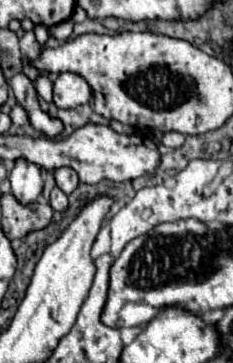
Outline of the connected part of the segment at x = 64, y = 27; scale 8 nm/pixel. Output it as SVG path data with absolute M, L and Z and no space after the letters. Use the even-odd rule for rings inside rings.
M72 20L60 22L58 26L52 26L52 28L50 28L50 36L58 38L58 40L66 40L66 38L70 38L72 28L74 28L74 22L72 22Z

